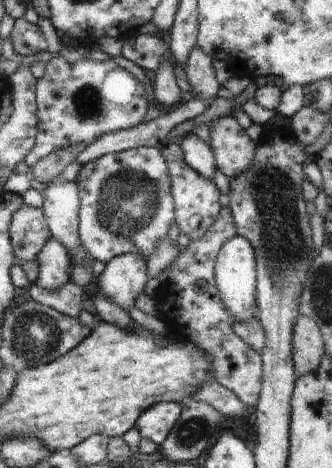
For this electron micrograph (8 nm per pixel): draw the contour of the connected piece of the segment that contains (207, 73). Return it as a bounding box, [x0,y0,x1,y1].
[183,46,220,100]

